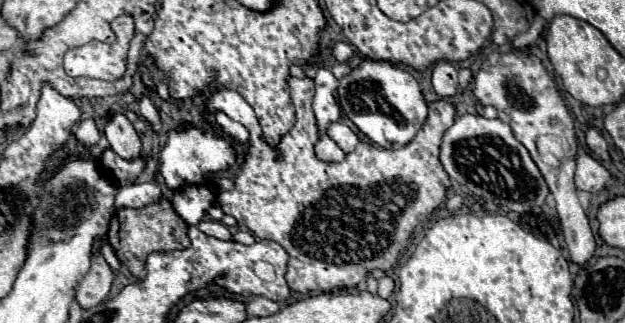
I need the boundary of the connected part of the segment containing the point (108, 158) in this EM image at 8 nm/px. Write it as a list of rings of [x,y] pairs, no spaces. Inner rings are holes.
[[[106,150],[100,158],[102,162],[102,168],[104,172],[108,174],[108,178],[116,184],[116,186],[124,186],[126,184],[126,178],[130,180],[136,180],[142,170],[144,170],[144,160],[142,158],[136,158],[136,160],[122,160],[116,152],[112,150]]]

